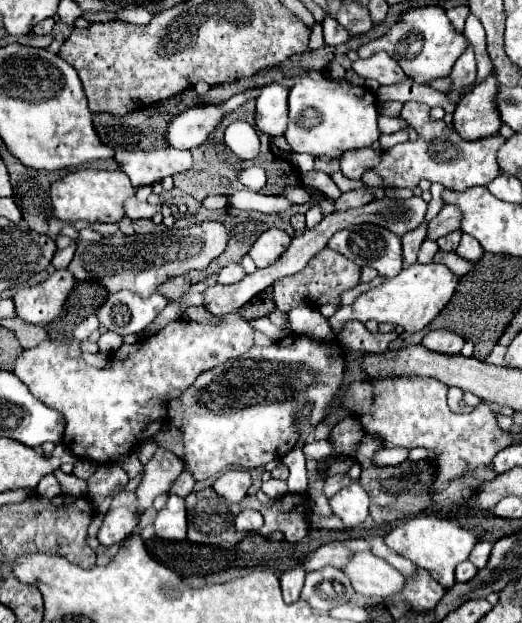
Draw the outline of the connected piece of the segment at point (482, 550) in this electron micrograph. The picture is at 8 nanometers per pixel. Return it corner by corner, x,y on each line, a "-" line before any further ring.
482,540
478,542
478,546
470,552
470,562
476,566
476,568
484,568
488,564
488,558
490,558
490,552
492,552
492,544

